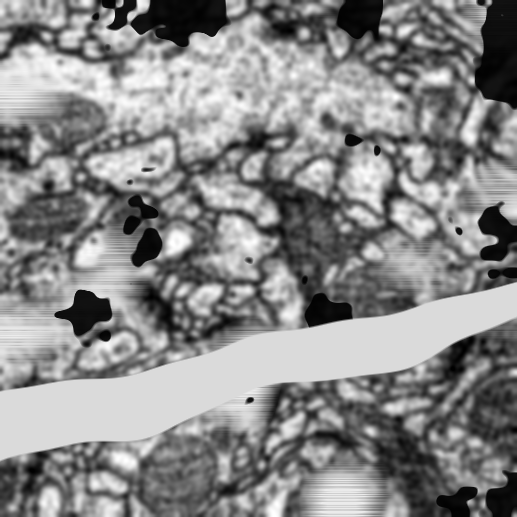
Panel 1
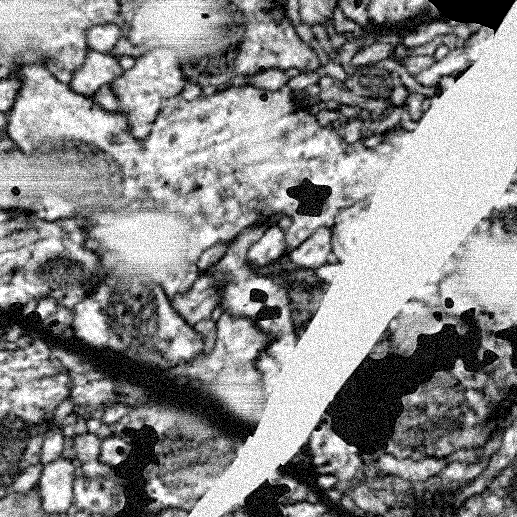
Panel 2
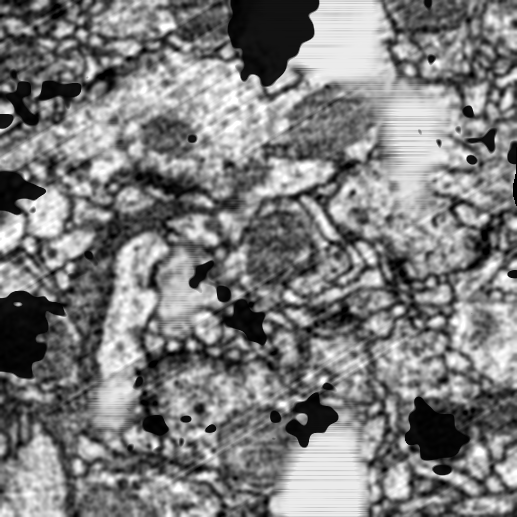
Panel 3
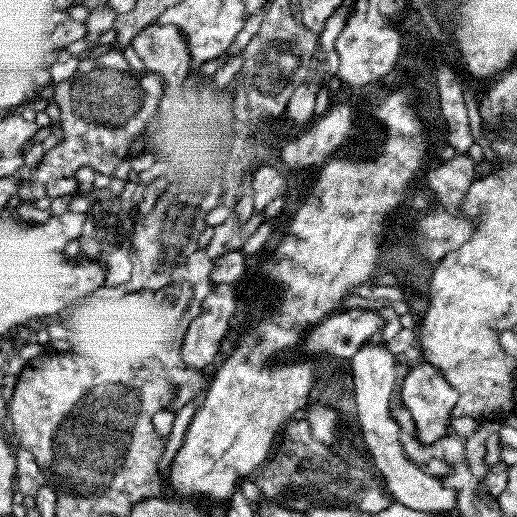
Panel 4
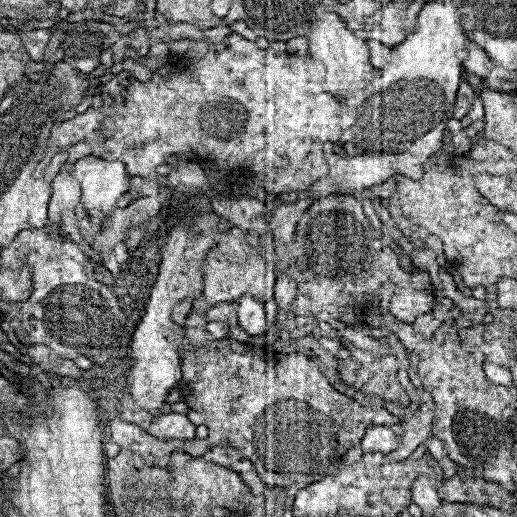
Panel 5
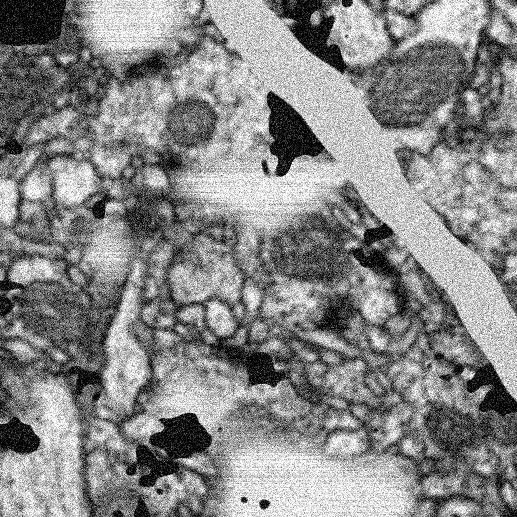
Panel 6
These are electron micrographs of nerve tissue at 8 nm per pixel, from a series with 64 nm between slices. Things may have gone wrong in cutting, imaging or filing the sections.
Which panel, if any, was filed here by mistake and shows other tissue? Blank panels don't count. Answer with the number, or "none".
4

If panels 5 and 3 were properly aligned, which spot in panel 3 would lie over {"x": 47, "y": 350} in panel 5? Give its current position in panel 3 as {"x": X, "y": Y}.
{"x": 7, "y": 377}

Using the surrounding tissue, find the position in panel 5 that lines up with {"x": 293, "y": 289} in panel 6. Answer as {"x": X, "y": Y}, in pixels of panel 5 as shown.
{"x": 323, "y": 288}

